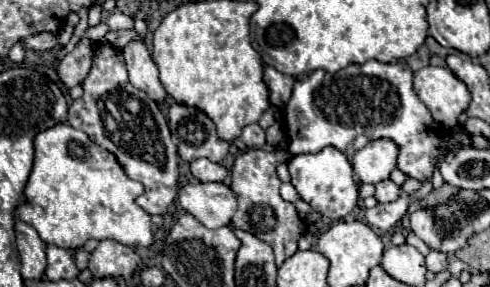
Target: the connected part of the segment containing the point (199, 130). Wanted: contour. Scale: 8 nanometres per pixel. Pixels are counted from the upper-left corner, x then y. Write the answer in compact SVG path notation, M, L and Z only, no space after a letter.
M171 103L169 129L183 161L195 161L199 157L205 157L213 163L221 163L229 153L229 143L217 137L215 125L199 109Z

